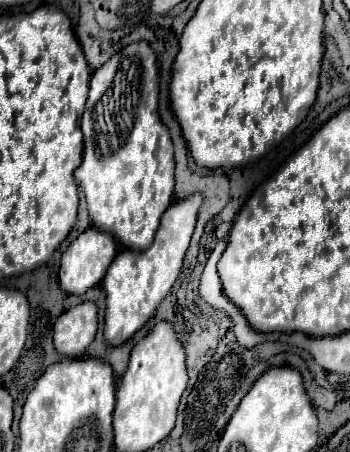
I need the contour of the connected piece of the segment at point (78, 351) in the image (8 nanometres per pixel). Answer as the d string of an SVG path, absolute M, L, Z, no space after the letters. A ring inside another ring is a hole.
M85 301L61 313L55 321L53 343L59 355L81 357L97 333L97 305Z

